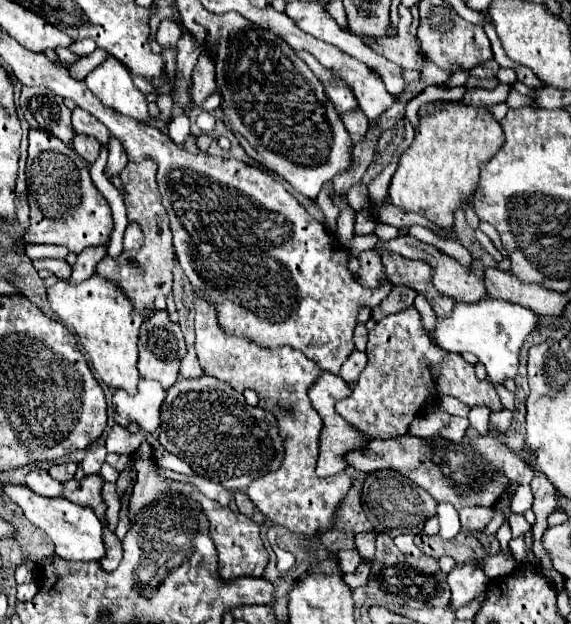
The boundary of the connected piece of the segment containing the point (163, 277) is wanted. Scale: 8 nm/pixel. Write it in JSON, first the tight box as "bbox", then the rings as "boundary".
{"bbox":[94,162,174,318],"boundary":[[[128,162],[128,166],[120,174],[124,188],[128,192],[126,196],[126,210],[128,210],[128,220],[138,222],[144,232],[144,248],[136,252],[122,252],[116,258],[104,256],[98,264],[94,274],[112,280],[124,296],[132,302],[134,310],[142,318],[150,318],[156,308],[154,300],[156,296],[168,296],[172,288],[172,258],[174,258],[174,246],[172,246],[172,234],[168,230],[168,216],[166,210],[160,202],[160,192],[156,184],[156,164],[154,162]]]}

